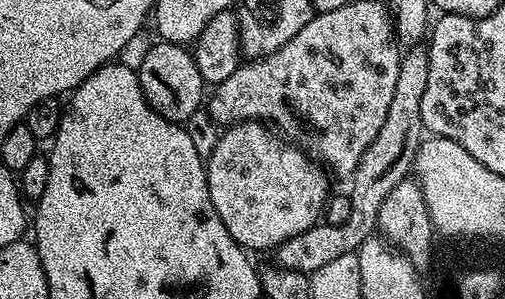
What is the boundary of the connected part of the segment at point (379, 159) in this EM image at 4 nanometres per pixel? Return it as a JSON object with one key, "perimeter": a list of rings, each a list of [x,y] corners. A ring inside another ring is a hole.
{"perimeter":[[[421,45],[410,46],[401,56],[399,77],[395,80],[395,94],[392,95],[391,105],[387,108],[387,121],[383,121],[383,129],[379,129],[379,133],[375,133],[375,141],[371,141],[371,145],[367,145],[363,157],[359,157],[359,165],[351,176],[353,188],[348,188],[347,194],[353,208],[351,209],[351,214],[347,216],[347,221],[343,221],[343,225],[339,225],[338,227],[318,225],[307,229],[303,233],[299,233],[295,237],[291,237],[287,241],[283,241],[275,248],[275,256],[277,255],[275,263],[277,267],[306,273],[318,271],[319,269],[323,269],[323,265],[337,260],[338,257],[343,257],[343,253],[357,252],[370,239],[374,232],[377,231],[379,209],[383,205],[387,193],[391,193],[391,189],[395,189],[395,185],[399,185],[399,181],[405,179],[410,174],[417,157],[417,151],[423,142],[421,106],[423,105],[423,89],[427,89],[428,72],[428,50]]]}

